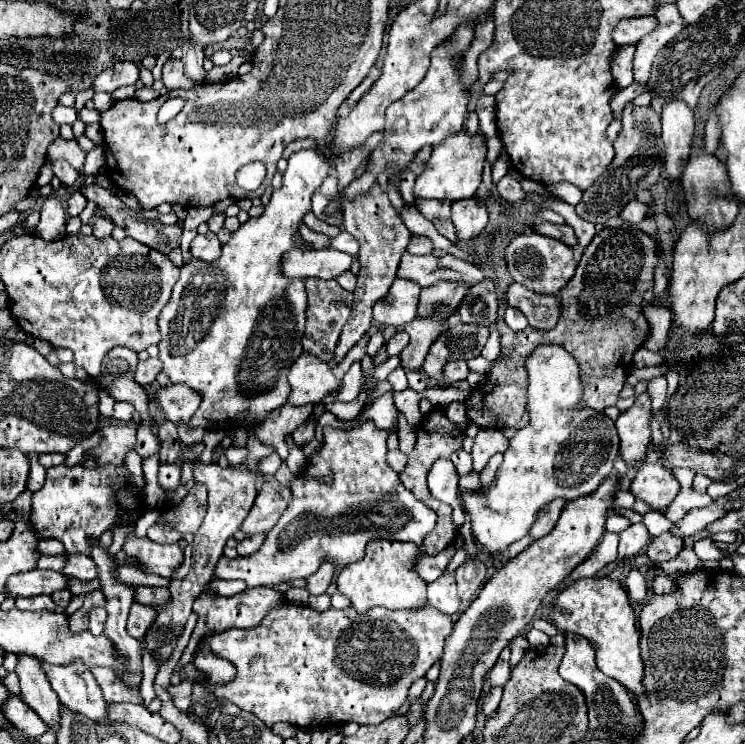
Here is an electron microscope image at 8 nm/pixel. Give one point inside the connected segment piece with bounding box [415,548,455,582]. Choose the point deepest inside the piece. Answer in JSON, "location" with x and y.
{"location":[430,568]}

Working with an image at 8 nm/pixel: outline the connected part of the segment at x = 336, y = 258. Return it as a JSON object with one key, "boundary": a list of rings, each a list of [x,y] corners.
{"boundary":[[[291,250],[281,258],[285,278],[323,278],[331,280],[351,268],[353,256],[339,250]]]}

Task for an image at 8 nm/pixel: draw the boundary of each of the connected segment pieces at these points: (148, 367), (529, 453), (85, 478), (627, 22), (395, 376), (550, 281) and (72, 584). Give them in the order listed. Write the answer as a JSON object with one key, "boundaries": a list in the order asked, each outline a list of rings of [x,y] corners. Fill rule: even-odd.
{"boundaries":[[[[149,358],[145,362],[139,362],[137,366],[137,372],[135,372],[135,380],[141,384],[141,386],[149,386],[155,382],[157,374],[163,370],[163,364],[159,358]]],[[[539,346],[533,356],[527,360],[529,372],[529,426],[521,428],[513,438],[505,452],[503,464],[497,468],[497,474],[491,486],[481,486],[479,490],[463,490],[465,512],[471,518],[473,538],[489,550],[491,558],[499,558],[509,544],[521,540],[533,526],[535,514],[545,508],[555,498],[585,498],[591,496],[599,484],[613,472],[613,462],[619,452],[619,436],[615,430],[615,422],[603,412],[581,408],[583,384],[579,380],[579,366],[569,352],[559,346]]],[[[109,424],[101,430],[103,442],[85,454],[85,460],[95,460],[95,468],[87,466],[51,466],[45,474],[45,484],[33,494],[31,524],[39,540],[55,538],[65,544],[67,554],[83,552],[91,556],[93,542],[97,542],[103,532],[113,532],[115,528],[127,528],[123,552],[139,560],[143,572],[159,574],[167,578],[167,566],[173,566],[173,546],[151,542],[147,536],[139,538],[135,534],[135,524],[145,510],[145,488],[133,482],[131,472],[125,468],[125,456],[135,448],[137,426],[135,424]]],[[[639,16],[639,18],[621,18],[619,24],[611,32],[611,40],[617,46],[623,44],[637,44],[643,34],[655,30],[655,18],[653,16]]],[[[395,368],[395,370],[389,374],[387,382],[393,386],[393,390],[395,390],[395,392],[401,392],[401,390],[405,390],[405,388],[407,388],[405,370],[403,370],[403,368]]],[[[519,234],[515,236],[509,246],[505,248],[505,258],[513,258],[513,262],[507,262],[507,270],[513,278],[513,282],[523,284],[525,288],[537,292],[537,294],[551,294],[557,296],[559,290],[571,280],[577,268],[577,258],[571,246],[563,244],[561,240],[547,238],[543,234]]],[[[67,578],[69,580],[69,590],[73,594],[89,594],[93,590],[101,590],[99,584],[89,584],[89,582],[83,582],[83,580],[73,580],[73,578]]]]}

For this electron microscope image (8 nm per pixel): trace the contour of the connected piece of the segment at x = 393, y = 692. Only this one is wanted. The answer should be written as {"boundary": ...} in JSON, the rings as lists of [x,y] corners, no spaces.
{"boundary":[[[283,602],[269,610],[263,624],[249,630],[225,630],[203,636],[201,640],[209,646],[215,656],[229,660],[237,674],[231,682],[219,684],[213,694],[215,698],[229,698],[241,710],[259,716],[269,728],[275,722],[297,724],[299,728],[321,728],[343,722],[357,724],[379,724],[387,720],[407,700],[409,688],[417,678],[441,658],[445,638],[451,634],[451,616],[425,606],[419,612],[371,608],[371,612],[359,614],[353,606],[345,610],[329,608],[317,612],[305,604]]]}

